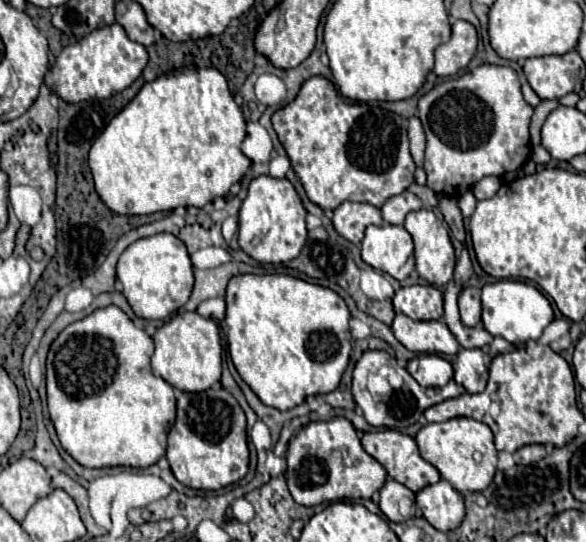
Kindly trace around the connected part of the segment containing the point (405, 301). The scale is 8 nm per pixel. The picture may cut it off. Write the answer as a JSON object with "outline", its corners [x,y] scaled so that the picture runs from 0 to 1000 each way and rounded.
{"outline":[[[689,528],[672,546],[676,576],[703,590],[751,590],[754,587],[754,535],[744,528]]]}

